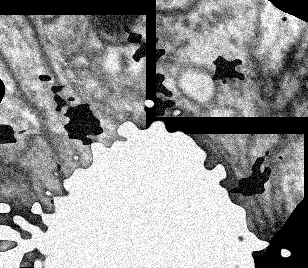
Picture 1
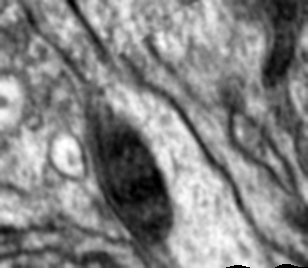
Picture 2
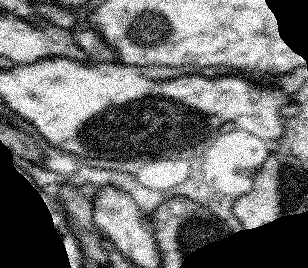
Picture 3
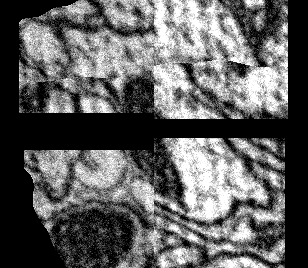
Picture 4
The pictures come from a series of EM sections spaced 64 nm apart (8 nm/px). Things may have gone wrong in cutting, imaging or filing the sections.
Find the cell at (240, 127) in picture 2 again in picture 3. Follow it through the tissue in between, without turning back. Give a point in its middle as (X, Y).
(92, 47)

